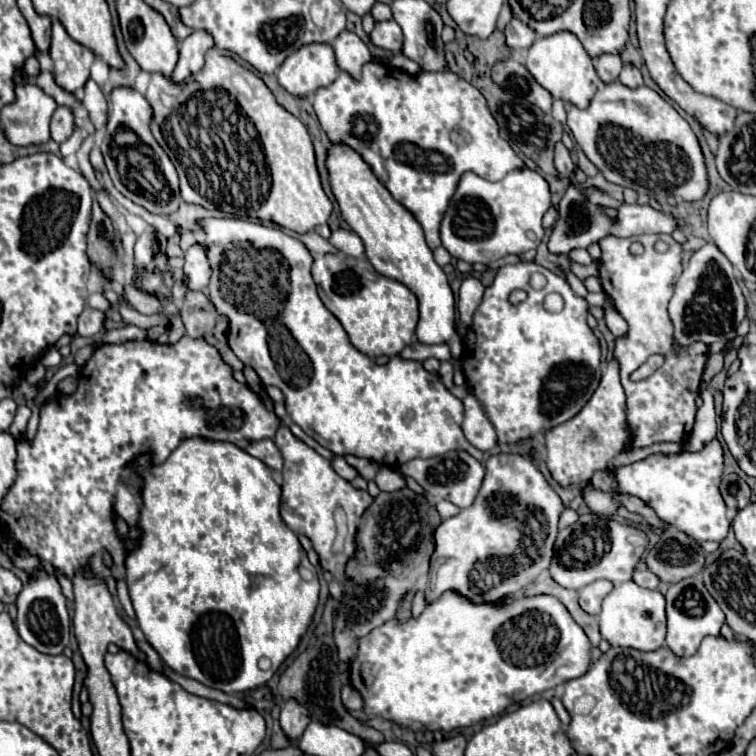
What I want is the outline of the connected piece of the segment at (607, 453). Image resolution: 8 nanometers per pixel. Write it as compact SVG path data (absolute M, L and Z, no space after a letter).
M611 360L605 374L595 390L593 398L585 408L569 422L553 428L545 434L547 438L547 468L561 486L577 484L581 480L591 480L595 470L607 466L607 462L625 450L629 444L629 428L625 422L625 392L619 382L619 364Z

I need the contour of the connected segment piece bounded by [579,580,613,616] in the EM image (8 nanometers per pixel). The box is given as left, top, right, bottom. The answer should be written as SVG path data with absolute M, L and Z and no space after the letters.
M605 582L603 584L589 584L585 588L579 590L579 604L581 608L587 612L587 614L599 614L601 612L601 602L603 602L603 596L607 596L611 592L613 584L611 582Z

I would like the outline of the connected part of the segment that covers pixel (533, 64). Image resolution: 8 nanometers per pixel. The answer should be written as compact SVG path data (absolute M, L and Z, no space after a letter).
M559 32L549 38L537 38L529 48L525 66L529 74L537 80L537 84L541 84L553 98L559 98L565 104L583 108L587 106L587 102L591 102L591 98L597 92L599 76L593 68L593 60L581 46L577 36L571 32Z

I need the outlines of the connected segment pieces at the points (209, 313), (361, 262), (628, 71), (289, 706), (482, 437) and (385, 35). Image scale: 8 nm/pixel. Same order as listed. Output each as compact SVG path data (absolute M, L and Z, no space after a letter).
M187 292L181 302L181 318L189 334L211 332L217 322L217 312L211 306L207 294Z
M323 254L313 260L313 280L327 310L331 310L345 328L351 344L365 356L399 356L411 344L419 322L415 294L397 280L375 272L367 258Z
M623 64L619 82L623 82L623 86L627 86L627 88L643 86L643 76L641 76L641 72L639 72L635 66L631 66L631 64Z
M295 700L285 702L285 706L281 710L281 730L289 740L299 740L309 722L311 720L303 706L299 706Z
M467 394L463 398L463 406L465 406L465 418L463 418L465 438L481 452L493 450L497 446L497 434L491 422L485 418L479 402L471 394Z
M387 20L387 22L377 22L375 30L371 32L371 42L383 50L389 52L399 52L401 44L403 44L403 34L401 28L395 20Z

